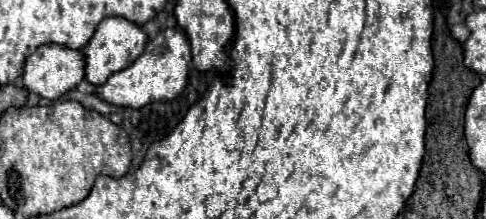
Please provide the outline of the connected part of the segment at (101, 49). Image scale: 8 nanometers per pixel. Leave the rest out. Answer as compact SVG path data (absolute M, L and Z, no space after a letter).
M104 18L100 22L100 26L96 28L94 36L90 38L90 42L82 50L84 62L86 62L84 78L94 86L102 86L110 74L132 66L132 62L142 54L144 44L146 44L146 34L140 26L136 26L124 18Z

